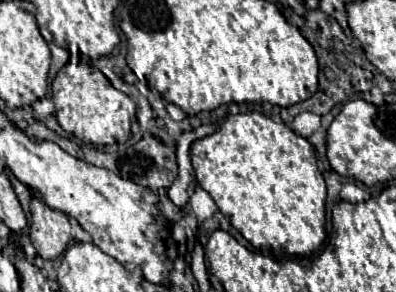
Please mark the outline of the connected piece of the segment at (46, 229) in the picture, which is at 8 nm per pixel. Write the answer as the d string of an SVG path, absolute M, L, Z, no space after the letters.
M39 198L31 200L29 240L43 260L55 260L71 242L71 224L63 212L47 208Z

